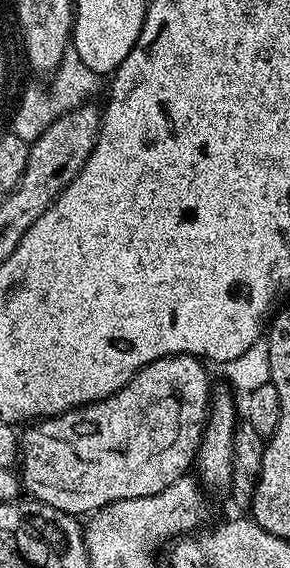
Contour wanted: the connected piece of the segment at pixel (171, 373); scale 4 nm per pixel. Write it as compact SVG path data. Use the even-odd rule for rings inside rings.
M195 355L162 357L143 367L132 380L126 385L122 385L122 389L118 389L110 397L100 399L96 403L88 403L85 407L75 407L60 415L51 415L48 419L29 422L18 435L18 474L23 490L27 494L29 491L38 502L53 507L60 515L81 517L80 515L87 516L89 513L95 513L101 507L108 506L109 503L137 499L138 497L154 497L154 493L162 493L162 489L170 489L170 485L174 485L189 474L188 471L195 462L196 450L204 432L204 422L208 420L208 408L214 394L214 386L212 387L211 381L208 380L208 371L203 366L207 367Z

